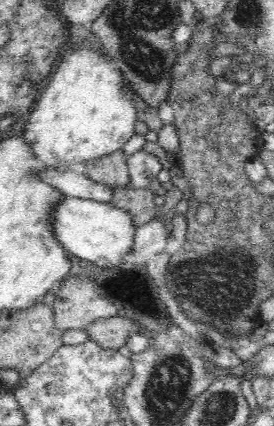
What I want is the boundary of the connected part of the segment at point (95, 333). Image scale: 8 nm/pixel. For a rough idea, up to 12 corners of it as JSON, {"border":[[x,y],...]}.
{"border":[[116,315],[97,319],[85,331],[102,348],[118,350],[138,324]]}

